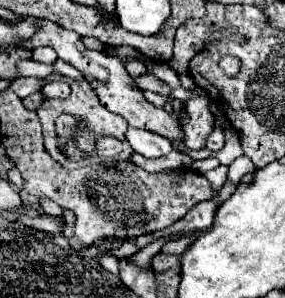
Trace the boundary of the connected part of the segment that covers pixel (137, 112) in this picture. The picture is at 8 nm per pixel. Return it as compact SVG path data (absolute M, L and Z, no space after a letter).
M35 19L37 23L37 31L33 33L31 39L27 41L21 41L21 47L23 49L35 49L39 45L49 45L57 51L59 59L63 59L65 63L73 65L75 69L79 69L87 83L97 91L99 95L99 101L113 113L121 115L127 119L127 123L131 127L139 127L139 129L147 129L151 133L157 133L161 137L167 137L169 141L183 141L183 129L181 129L181 123L177 117L169 115L165 109L161 107L155 107L151 105L145 97L143 97L143 91L135 85L133 77L127 73L125 65L121 59L117 57L109 57L105 53L99 53L99 51L91 51L91 49L85 49L81 37L75 33L75 31L69 31L69 29L63 29L59 27L57 23L51 23L47 19Z

